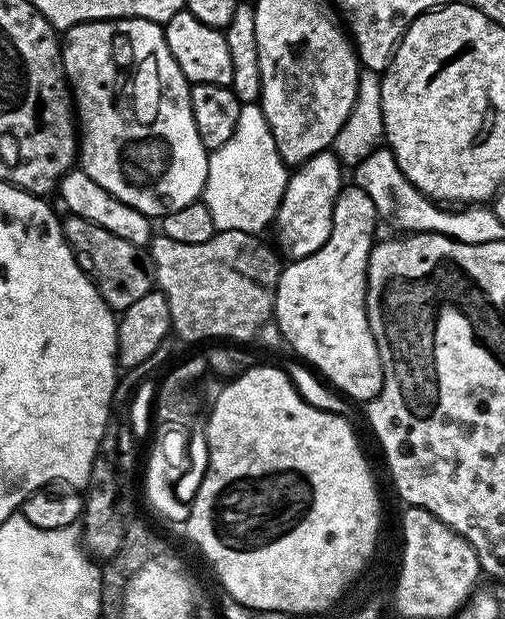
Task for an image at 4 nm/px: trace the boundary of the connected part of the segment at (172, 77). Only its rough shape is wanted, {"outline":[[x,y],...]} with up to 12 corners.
{"outline":[[164,27],[64,29],[80,171],[150,218],[209,152]]}

